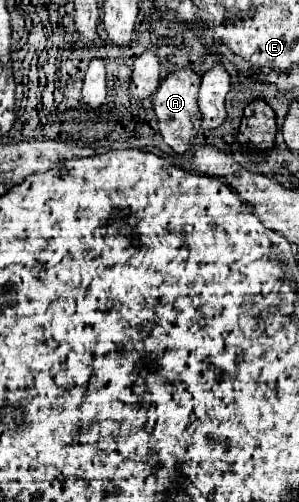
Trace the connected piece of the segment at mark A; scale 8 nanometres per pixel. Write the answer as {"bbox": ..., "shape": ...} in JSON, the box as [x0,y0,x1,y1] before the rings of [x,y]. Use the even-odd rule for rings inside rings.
{"bbox":[152,69,202,153],"shape":[[[178,69],[160,81],[156,93],[152,95],[152,111],[156,115],[158,129],[164,137],[164,143],[170,145],[174,153],[184,153],[186,149],[190,149],[192,139],[200,131],[202,117],[196,103],[198,89],[200,89],[200,75],[192,69]]]}

